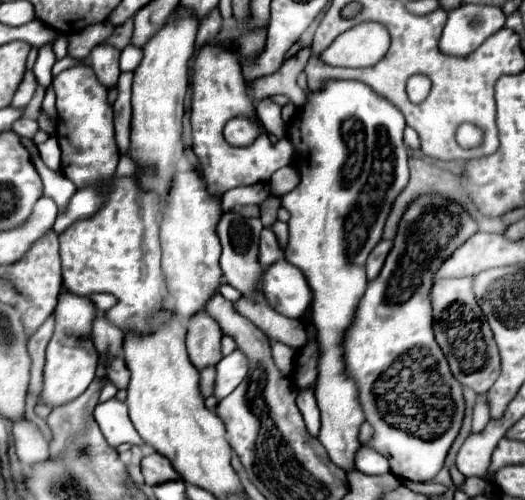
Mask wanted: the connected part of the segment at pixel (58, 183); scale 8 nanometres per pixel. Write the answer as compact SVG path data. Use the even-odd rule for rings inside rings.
M23 139L23 145L29 149L31 161L33 161L37 173L39 173L41 179L43 179L43 195L45 195L45 197L53 197L53 201L59 205L59 211L63 211L65 205L67 205L67 201L71 199L71 195L77 191L77 187L75 187L69 179L65 179L63 173L49 169L49 167L41 161L39 151L37 151L37 145L35 145L31 139Z

